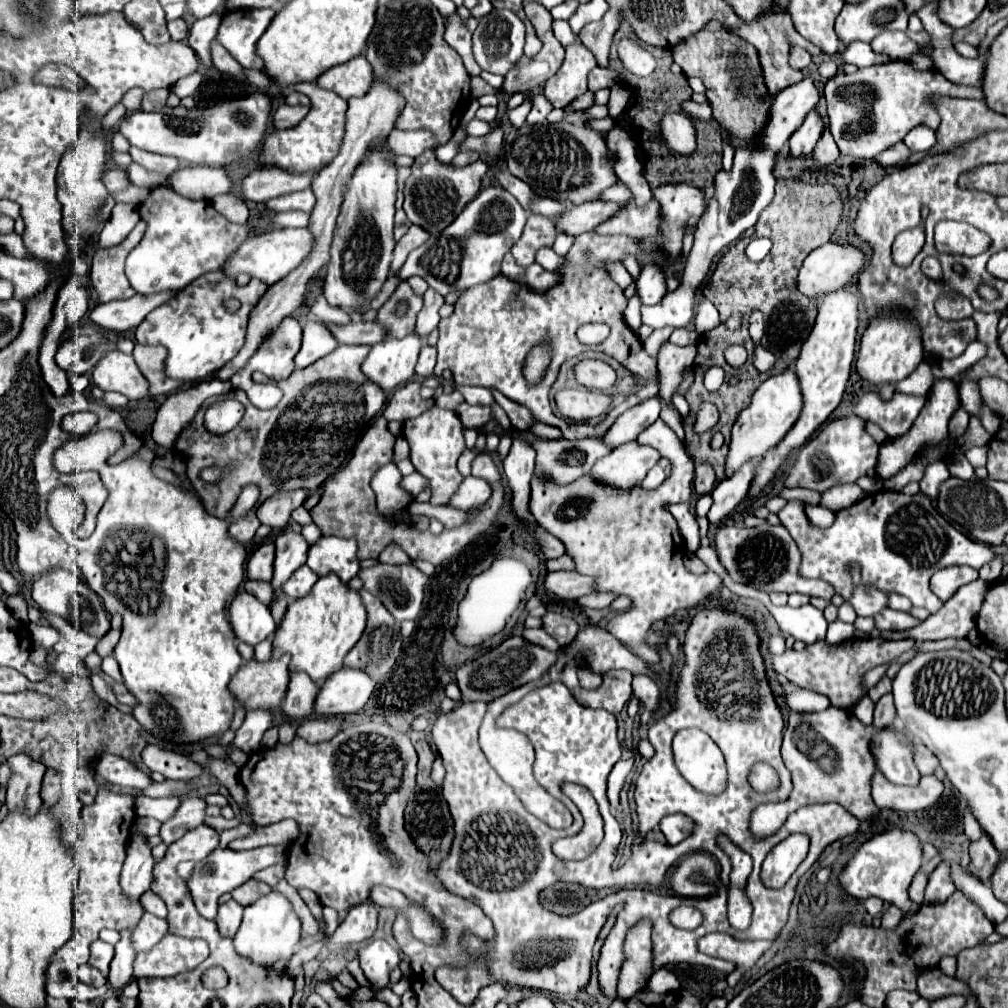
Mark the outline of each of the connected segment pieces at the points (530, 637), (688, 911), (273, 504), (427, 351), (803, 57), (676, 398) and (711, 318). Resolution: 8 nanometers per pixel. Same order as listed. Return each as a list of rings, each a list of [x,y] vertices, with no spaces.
[[[539,628],[525,630],[525,632],[523,632],[523,638],[525,638],[527,642],[535,644],[535,646],[541,646],[541,648],[547,648],[547,650],[553,650],[553,652],[557,652],[557,650],[561,648],[549,634],[545,634],[545,632],[539,630]]]
[[[677,906],[671,912],[671,922],[683,930],[687,930],[687,926],[691,926],[691,930],[693,930],[695,926],[699,926],[703,922],[703,914],[699,914],[699,910],[689,908],[689,906]]]
[[[295,490],[295,492],[279,492],[271,498],[267,498],[259,508],[257,508],[257,518],[261,524],[269,528],[279,528],[283,530],[289,524],[291,512],[299,508],[307,498],[305,490]]]
[[[425,344],[425,346],[423,346],[423,350],[421,350],[421,354],[419,354],[417,368],[415,368],[417,376],[423,376],[423,378],[427,378],[427,376],[433,376],[433,368],[435,368],[435,356],[437,356],[437,350],[435,350],[435,346],[429,346],[429,344]]]
[[[791,46],[791,58],[789,58],[789,62],[791,62],[791,66],[795,70],[805,70],[811,64],[811,60],[813,58],[811,58],[811,54],[807,50],[803,50],[799,46]]]
[[[677,390],[674,393],[674,395],[672,397],[672,403],[674,404],[674,406],[678,410],[678,412],[681,414],[683,419],[687,419],[690,417],[689,405],[688,405],[687,401],[685,400],[684,396],[682,396],[679,393],[679,390]]]
[[[709,300],[699,302],[699,304],[697,304],[697,310],[695,310],[695,320],[693,320],[695,332],[697,332],[697,334],[705,334],[705,332],[713,330],[717,324],[719,324],[717,308],[715,308]]]

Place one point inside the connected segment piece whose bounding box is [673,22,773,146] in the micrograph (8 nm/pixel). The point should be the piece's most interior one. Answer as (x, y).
(729, 68)

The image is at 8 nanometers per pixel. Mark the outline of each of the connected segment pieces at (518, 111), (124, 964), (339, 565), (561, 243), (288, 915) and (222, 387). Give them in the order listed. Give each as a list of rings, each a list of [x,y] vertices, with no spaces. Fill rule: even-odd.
[[[525,100],[525,102],[523,102],[519,108],[515,108],[515,110],[507,110],[509,122],[511,122],[515,128],[521,128],[521,126],[525,124],[525,118],[527,118],[529,110],[531,110],[531,102],[529,102],[529,100]]]
[[[123,930],[121,936],[121,942],[115,944],[115,958],[111,962],[111,970],[107,976],[107,984],[113,990],[121,990],[133,978],[135,950],[131,948],[131,930]]]
[[[321,536],[309,548],[307,566],[317,576],[327,576],[329,572],[333,572],[347,584],[359,572],[357,544],[355,540],[347,540],[347,538]]]
[[[559,234],[559,236],[557,236],[557,240],[555,240],[555,244],[553,244],[553,250],[555,250],[559,256],[565,256],[565,254],[569,252],[571,244],[573,244],[573,236]]]
[[[271,890],[267,896],[259,898],[255,904],[245,908],[241,928],[233,938],[233,946],[239,952],[239,956],[247,958],[249,962],[255,962],[257,966],[263,968],[273,968],[277,962],[289,960],[293,956],[299,940],[301,940],[301,922],[297,914],[293,912],[285,896]]]
[[[207,378],[199,384],[193,384],[189,388],[179,390],[163,402],[163,406],[157,410],[157,418],[153,422],[153,440],[163,448],[173,448],[177,436],[181,434],[183,426],[189,424],[199,410],[199,406],[209,396],[219,396],[231,392],[231,382],[223,382],[217,378]]]

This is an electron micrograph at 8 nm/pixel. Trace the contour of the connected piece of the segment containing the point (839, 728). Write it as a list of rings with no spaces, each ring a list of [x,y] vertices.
[[[827,708],[813,714],[791,712],[787,720],[787,730],[783,736],[783,760],[793,774],[793,792],[787,802],[761,804],[751,816],[751,832],[757,838],[769,836],[783,826],[785,818],[801,806],[819,802],[837,802],[847,812],[855,814],[861,822],[877,824],[879,808],[871,798],[871,778],[875,774],[875,760],[869,752],[871,736],[875,726],[865,726],[859,718],[847,710]]]

